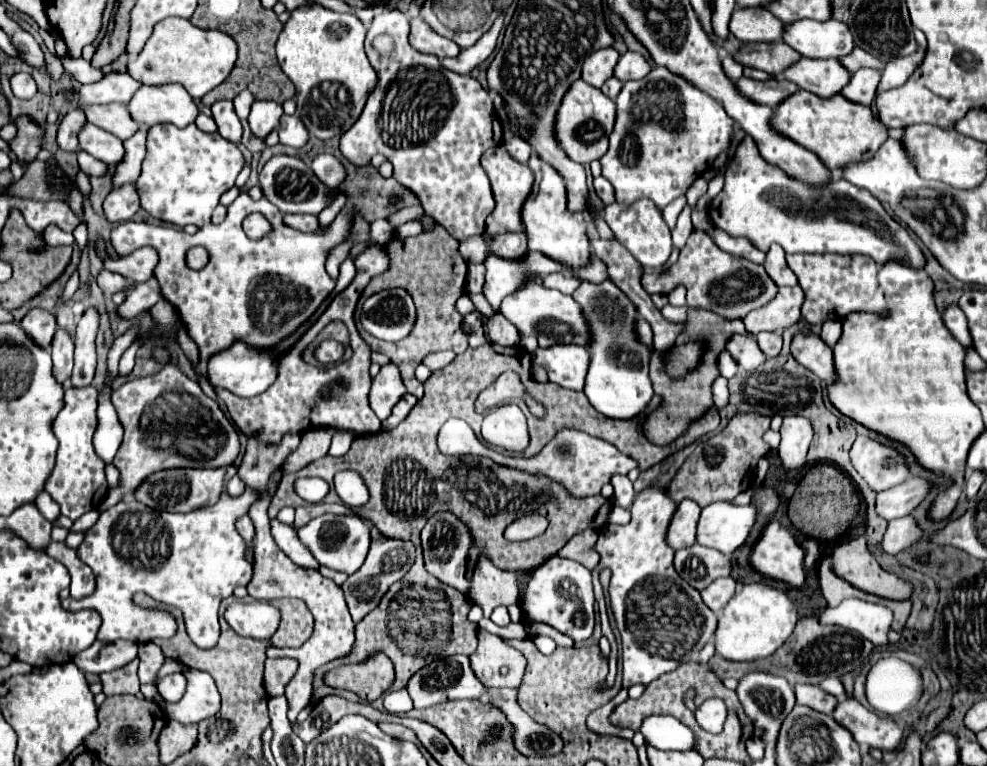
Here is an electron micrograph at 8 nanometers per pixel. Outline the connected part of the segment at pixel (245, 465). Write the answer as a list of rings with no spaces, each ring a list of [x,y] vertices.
[[[285,435],[279,447],[267,447],[261,439],[249,439],[243,463],[239,465],[239,477],[247,483],[247,487],[263,491],[273,471],[281,469],[283,461],[299,447],[299,435]]]

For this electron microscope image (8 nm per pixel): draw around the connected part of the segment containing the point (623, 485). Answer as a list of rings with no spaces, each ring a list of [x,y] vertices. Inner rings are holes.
[[[615,475],[611,479],[613,487],[615,487],[615,493],[613,493],[613,505],[619,505],[623,509],[629,509],[633,499],[635,499],[635,491],[633,491],[633,483],[625,477],[625,475]]]

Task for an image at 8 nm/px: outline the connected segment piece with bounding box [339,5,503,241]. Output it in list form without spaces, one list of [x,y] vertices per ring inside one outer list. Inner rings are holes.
[[[387,5],[373,17],[365,45],[379,83],[369,95],[359,123],[341,135],[339,149],[355,167],[369,165],[375,153],[383,153],[395,167],[393,177],[421,199],[425,213],[463,241],[485,233],[485,219],[495,207],[479,159],[485,149],[503,141],[503,125],[493,111],[489,93],[477,79],[447,71],[435,55],[419,53],[411,47],[409,33],[409,17],[397,7]],[[379,33],[393,35],[397,47],[391,55],[369,51],[369,43]],[[417,67],[421,71],[407,71]]]

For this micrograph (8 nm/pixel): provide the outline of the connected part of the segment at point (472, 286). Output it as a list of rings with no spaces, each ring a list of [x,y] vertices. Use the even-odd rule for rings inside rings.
[[[473,263],[469,265],[467,273],[467,289],[471,293],[483,293],[483,263]]]

